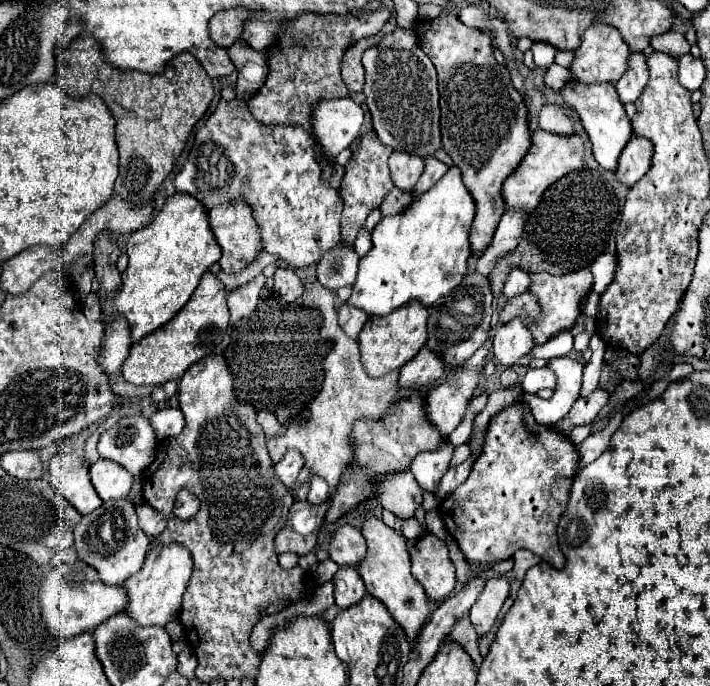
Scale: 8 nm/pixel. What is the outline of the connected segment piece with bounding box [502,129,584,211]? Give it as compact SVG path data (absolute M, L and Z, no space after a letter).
M536 129L532 133L530 151L526 153L518 169L512 175L508 175L508 179L502 185L502 199L506 203L506 211L514 211L516 207L520 207L522 211L532 211L538 205L542 193L556 179L568 175L574 169L582 169L582 167L584 167L584 143L578 135L560 137L560 135L552 135L548 131Z

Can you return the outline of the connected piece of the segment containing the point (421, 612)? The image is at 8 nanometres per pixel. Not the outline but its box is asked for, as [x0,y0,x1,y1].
[358,517,430,641]

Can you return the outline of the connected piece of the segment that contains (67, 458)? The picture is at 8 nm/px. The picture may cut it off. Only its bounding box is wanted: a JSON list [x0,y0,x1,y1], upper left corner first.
[50,453,102,516]

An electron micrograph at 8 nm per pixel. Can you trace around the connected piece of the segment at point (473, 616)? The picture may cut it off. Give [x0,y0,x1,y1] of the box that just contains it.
[470,577,510,637]

